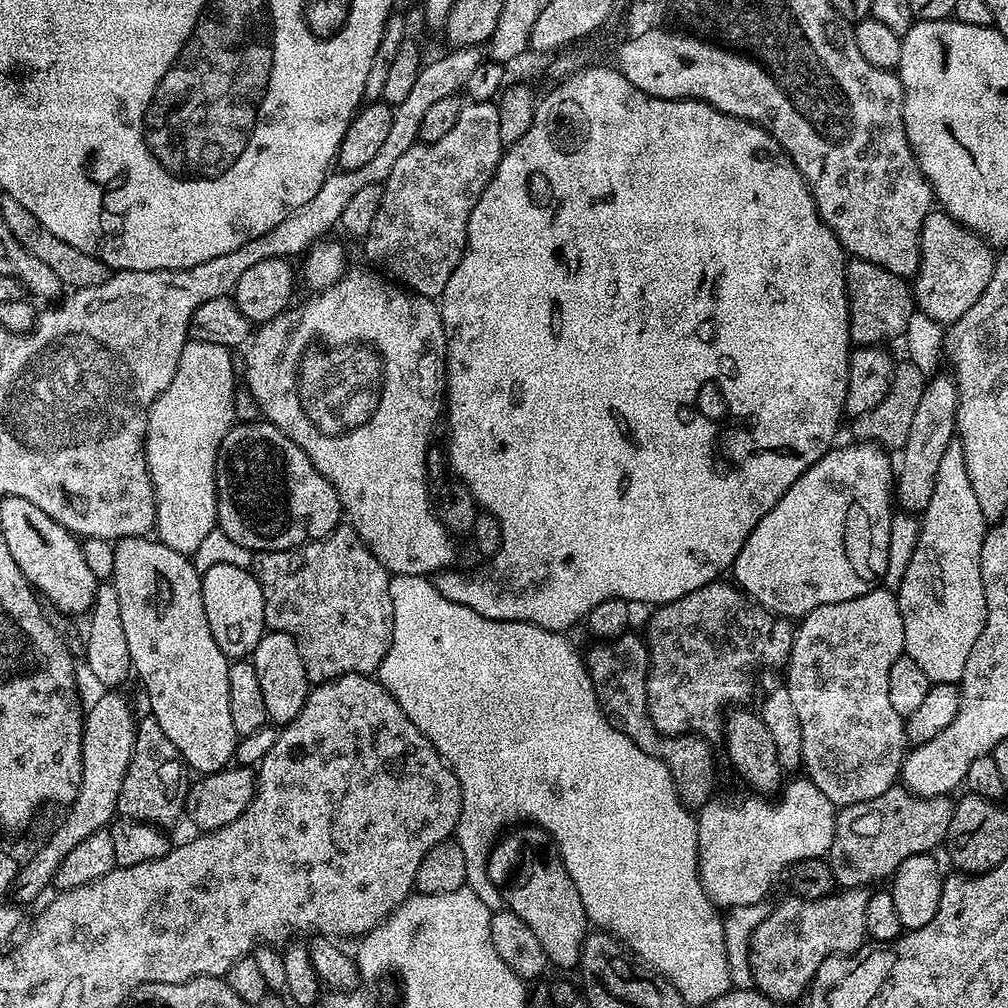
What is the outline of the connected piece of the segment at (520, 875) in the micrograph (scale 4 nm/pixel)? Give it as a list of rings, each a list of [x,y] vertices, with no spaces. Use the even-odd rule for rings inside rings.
[[[516,826],[505,831],[488,853],[488,873],[504,900],[504,908],[518,914],[534,930],[542,950],[546,950],[549,965],[553,969],[575,969],[590,921],[551,836],[535,826]]]

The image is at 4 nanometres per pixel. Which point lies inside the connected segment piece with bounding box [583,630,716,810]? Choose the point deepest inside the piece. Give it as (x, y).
(618, 669)

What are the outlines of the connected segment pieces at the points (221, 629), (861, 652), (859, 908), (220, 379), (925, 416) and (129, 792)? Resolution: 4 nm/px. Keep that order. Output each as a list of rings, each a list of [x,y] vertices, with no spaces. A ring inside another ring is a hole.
[[[232,565],[213,566],[202,574],[202,606],[206,606],[206,622],[210,622],[210,634],[214,634],[214,642],[229,658],[248,658],[264,637],[264,595],[255,575],[247,568]]]
[[[878,586],[874,590],[870,590],[866,594],[862,594],[858,598],[850,598],[846,602],[834,602],[830,606],[818,606],[814,611],[806,613],[803,618],[795,625],[794,635],[792,637],[792,649],[788,655],[786,665],[786,687],[790,694],[790,702],[794,706],[794,711],[798,713],[798,726],[802,726],[802,772],[807,779],[814,782],[814,786],[818,786],[818,790],[822,790],[822,794],[826,794],[826,798],[830,798],[830,802],[837,806],[845,804],[857,804],[858,802],[870,802],[870,798],[878,798],[878,794],[886,794],[886,790],[897,787],[898,781],[902,776],[904,766],[904,758],[906,755],[906,720],[905,717],[898,714],[898,710],[894,710],[894,706],[890,706],[890,666],[894,666],[894,662],[900,656],[905,655],[904,651],[904,619],[900,613],[900,607],[896,601],[896,592],[889,590],[887,587]]]
[[[867,887],[846,888],[837,894],[823,896],[821,900],[805,900],[788,894],[777,903],[778,912],[756,933],[753,941],[753,964],[761,993],[775,1002],[796,1000],[808,988],[816,971],[831,956],[848,956],[863,946],[866,930]]]
[[[189,339],[182,350],[178,370],[170,386],[156,397],[148,412],[148,429],[144,435],[144,457],[156,495],[155,535],[170,550],[191,557],[205,541],[206,534],[218,528],[216,522],[216,455],[226,433],[237,419],[235,396],[238,391],[238,376],[232,373],[233,353],[226,346]]]
[[[945,374],[945,376],[936,376],[927,381],[924,385],[924,393],[922,394],[922,402],[918,402],[918,410],[914,410],[914,419],[910,422],[910,434],[906,434],[906,446],[899,453],[900,464],[898,460],[898,467],[894,472],[894,500],[897,505],[903,511],[909,514],[920,514],[923,513],[924,508],[930,502],[930,494],[934,494],[934,482],[938,478],[938,465],[942,463],[942,454],[946,451],[946,446],[953,443],[954,437],[956,436],[956,406],[958,402],[958,396],[956,394],[956,382],[951,375]]]
[[[144,714],[136,721],[136,737],[134,738],[134,750],[130,758],[130,766],[126,770],[126,778],[122,782],[120,791],[120,803],[126,809],[129,808],[131,815],[136,818],[142,818],[148,824],[157,826],[169,826],[176,819],[183,817],[186,812],[188,802],[188,790],[190,787],[189,769],[186,767],[183,758],[180,756],[178,746],[170,742],[170,737],[162,731],[162,726],[150,714]]]

